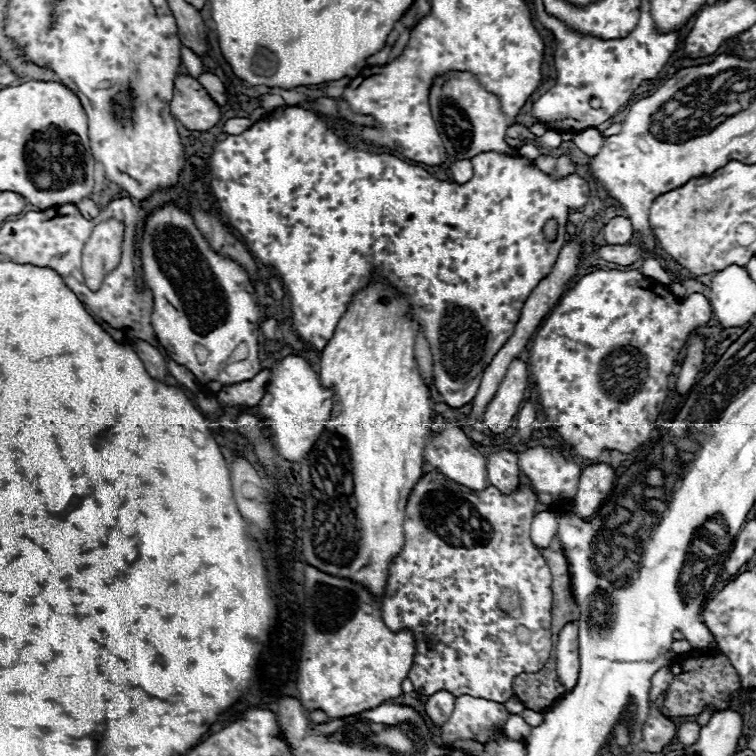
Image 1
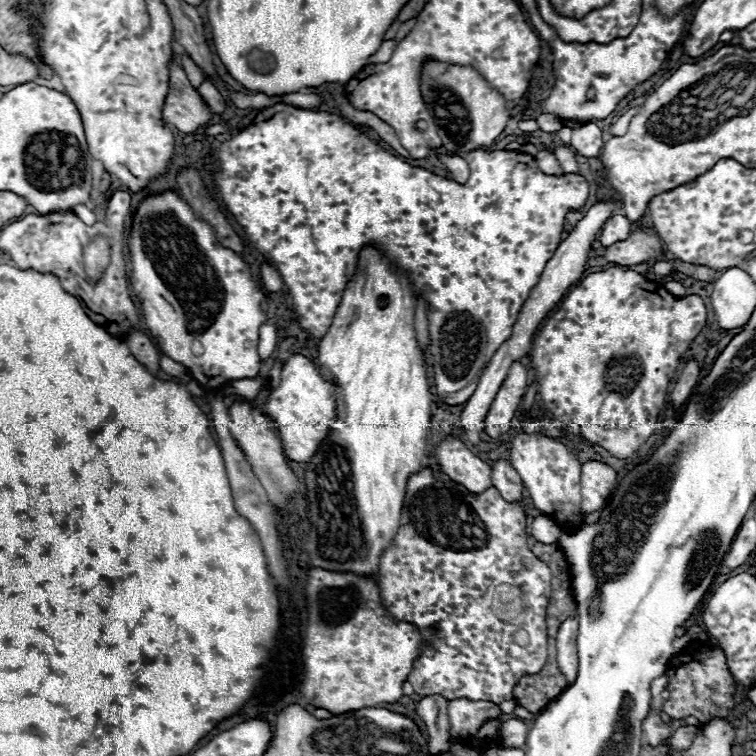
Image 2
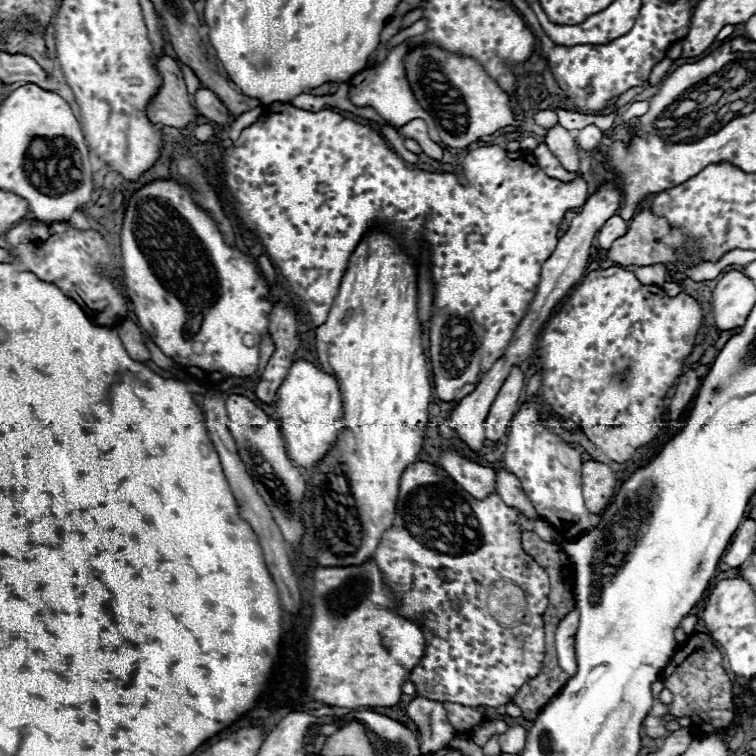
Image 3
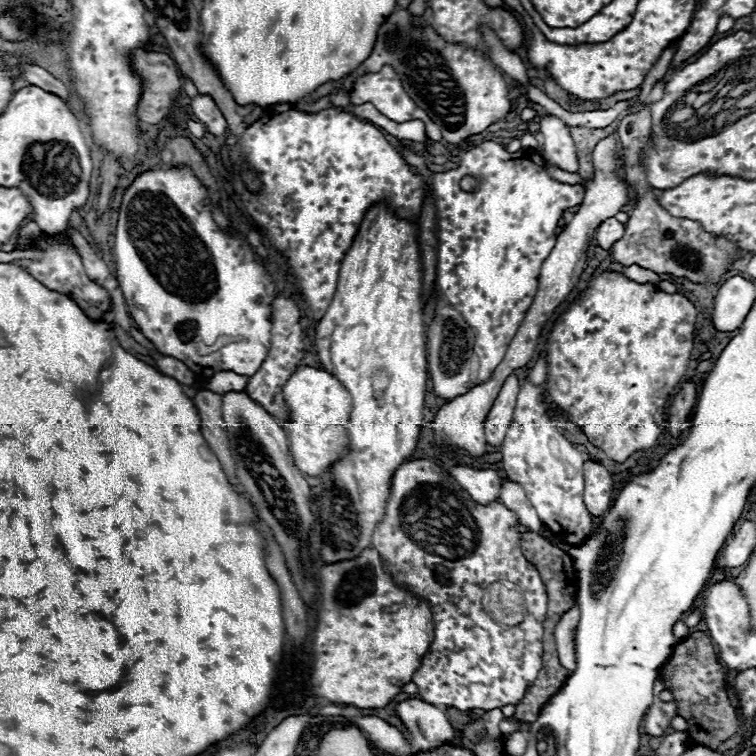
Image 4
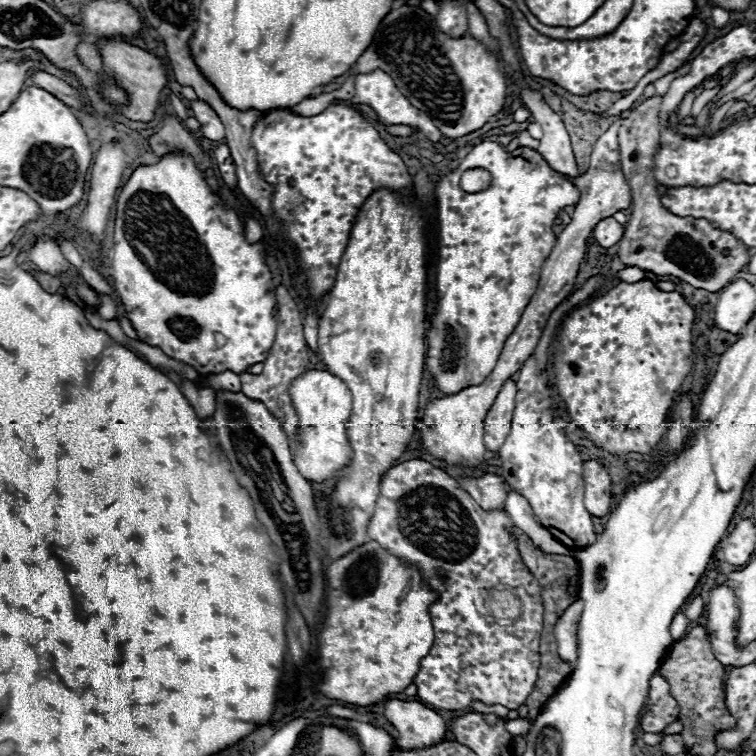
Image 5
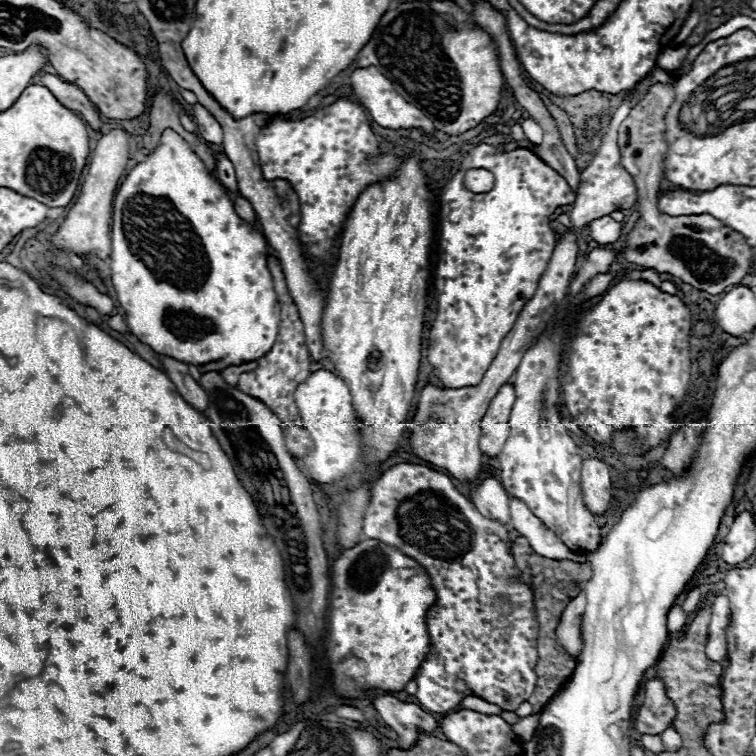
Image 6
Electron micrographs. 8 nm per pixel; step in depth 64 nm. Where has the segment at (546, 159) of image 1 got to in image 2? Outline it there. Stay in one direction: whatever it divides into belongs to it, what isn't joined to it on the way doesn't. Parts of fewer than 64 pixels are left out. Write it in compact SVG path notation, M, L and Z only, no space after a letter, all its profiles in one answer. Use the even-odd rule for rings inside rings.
M540 150L540 152L536 154L536 162L538 162L538 168L540 168L544 174L550 174L550 176L562 174L560 166L556 164L556 156L554 156L552 152L548 152L548 150Z

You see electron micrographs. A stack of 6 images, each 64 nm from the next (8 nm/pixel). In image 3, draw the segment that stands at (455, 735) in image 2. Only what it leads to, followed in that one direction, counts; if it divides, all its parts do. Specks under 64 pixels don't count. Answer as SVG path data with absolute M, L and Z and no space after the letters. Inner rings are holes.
M446 702L444 704L446 712L448 712L448 720L452 724L452 728L458 734L468 734L474 726L482 724L486 718L486 710L488 706L464 706L464 704L454 704L454 702Z

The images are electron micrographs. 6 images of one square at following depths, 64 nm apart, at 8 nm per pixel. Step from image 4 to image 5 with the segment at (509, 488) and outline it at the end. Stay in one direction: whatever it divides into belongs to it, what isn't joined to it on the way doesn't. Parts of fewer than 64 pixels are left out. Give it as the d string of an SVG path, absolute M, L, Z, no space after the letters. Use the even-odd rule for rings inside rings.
M508 490L506 492L506 512L510 514L512 518L512 524L522 528L524 534L528 534L534 544L538 544L544 552L554 552L554 554L564 554L564 556L572 556L572 550L566 548L558 538L554 538L542 524L540 520L536 518L536 514L532 512L528 500L514 492L514 490Z

